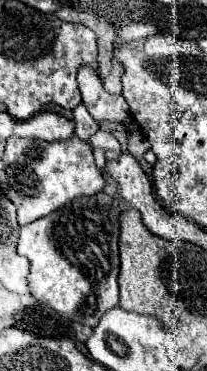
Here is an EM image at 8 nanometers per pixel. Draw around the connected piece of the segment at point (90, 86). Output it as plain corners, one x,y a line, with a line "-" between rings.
89,65
81,67
77,73
77,83
79,83
79,91
83,95
83,103
95,121
123,123
129,117
127,101
123,97
109,95
103,89
101,79
97,77
93,67
89,67

